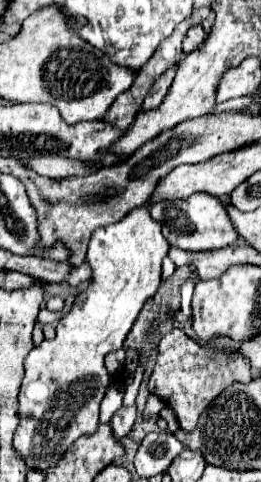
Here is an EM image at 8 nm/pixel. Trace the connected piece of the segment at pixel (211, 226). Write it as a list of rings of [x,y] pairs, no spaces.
[[[208,193],[188,197],[186,201],[160,201],[158,205],[150,207],[150,215],[160,221],[162,233],[172,247],[184,251],[214,251],[222,247],[230,247],[238,243],[238,233],[230,223],[230,217],[224,209],[224,203]]]

